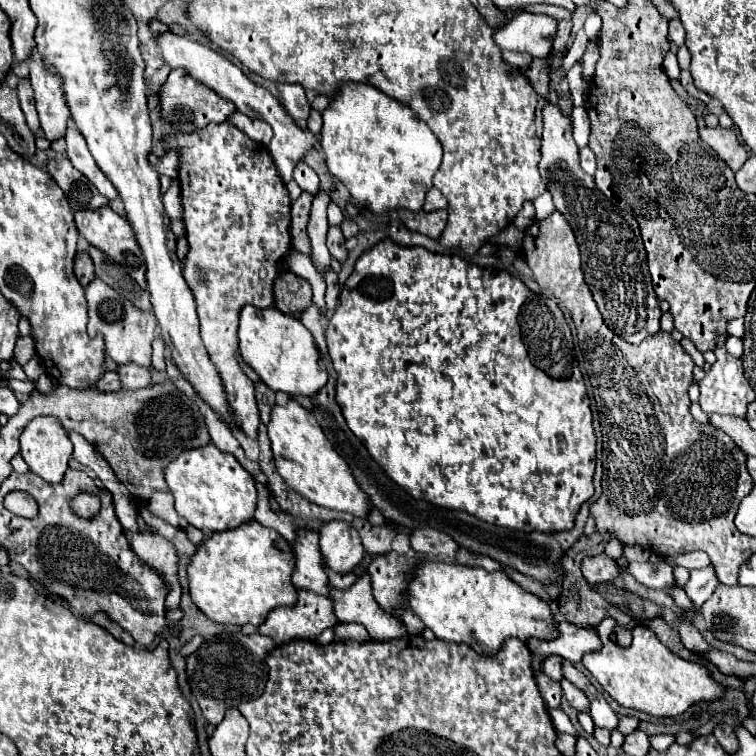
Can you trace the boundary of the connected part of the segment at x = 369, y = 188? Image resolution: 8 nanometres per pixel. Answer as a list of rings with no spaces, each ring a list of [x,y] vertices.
[[[341,83],[321,115],[321,147],[327,157],[327,167],[349,189],[359,205],[369,207],[373,213],[385,213],[389,207],[405,207],[411,211],[421,209],[425,193],[431,187],[431,179],[443,157],[441,143],[427,123],[417,119],[417,115],[403,103],[397,103],[373,85],[361,83]]]

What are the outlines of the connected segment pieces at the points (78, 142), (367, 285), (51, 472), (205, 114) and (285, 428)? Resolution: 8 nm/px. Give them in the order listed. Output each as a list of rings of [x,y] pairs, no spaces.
[[[73,123],[67,125],[67,133],[65,133],[65,141],[67,141],[67,159],[73,163],[73,167],[77,171],[81,171],[95,187],[97,191],[107,197],[109,201],[115,201],[117,199],[117,191],[113,187],[113,183],[101,173],[101,169],[97,167],[95,159],[91,157],[89,149],[87,149],[87,143],[85,139],[79,135],[77,127]]]
[[[387,237],[357,259],[355,271],[345,281],[345,289],[339,295],[339,307],[329,319],[325,337],[337,373],[337,403],[347,427],[365,443],[379,467],[409,495],[445,509],[461,509],[485,523],[507,529],[555,533],[569,531],[575,525],[579,507],[595,491],[595,431],[587,387],[575,359],[575,333],[555,299],[545,295],[541,299],[541,295],[533,293],[519,277],[507,271],[479,267],[457,255],[431,253],[423,247],[403,247]]]
[[[35,417],[21,433],[21,455],[35,475],[59,483],[67,471],[73,445],[55,417]]]
[[[181,67],[169,73],[159,97],[161,97],[161,107],[163,107],[163,119],[171,121],[177,131],[191,131],[191,129],[201,129],[207,123],[221,123],[221,121],[227,121],[227,117],[237,111],[237,107],[231,101],[219,97],[213,89],[195,81]]]
[[[291,399],[285,407],[277,405],[273,409],[273,419],[269,423],[269,439],[275,453],[277,471],[285,479],[285,483],[289,483],[289,487],[293,487],[311,503],[367,519],[371,511],[367,493],[357,485],[349,465],[333,449],[317,419],[295,399]]]

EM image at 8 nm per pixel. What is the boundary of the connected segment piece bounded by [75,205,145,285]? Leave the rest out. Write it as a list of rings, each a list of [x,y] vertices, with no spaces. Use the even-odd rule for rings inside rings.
[[[109,205],[99,207],[95,211],[77,211],[75,213],[75,223],[77,223],[77,231],[81,237],[85,237],[89,243],[97,245],[101,251],[105,251],[115,263],[119,263],[121,267],[125,267],[125,271],[129,275],[133,275],[133,279],[139,281],[139,285],[145,285],[145,261],[139,249],[139,243],[135,241],[135,233],[133,227],[129,225],[129,221],[121,215],[117,215]]]

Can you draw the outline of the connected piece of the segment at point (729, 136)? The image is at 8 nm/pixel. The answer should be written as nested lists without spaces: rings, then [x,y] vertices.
[[[715,127],[715,129],[699,129],[701,139],[713,147],[713,151],[717,151],[717,155],[721,155],[721,159],[725,159],[725,163],[731,167],[731,171],[739,171],[743,167],[743,163],[747,161],[747,149],[745,145],[737,139],[735,131],[731,129],[723,129],[723,127]]]

